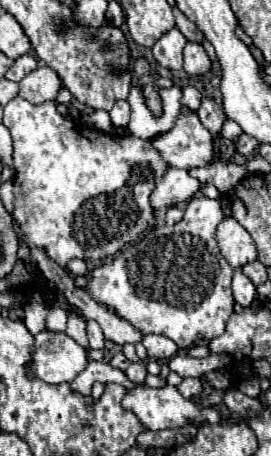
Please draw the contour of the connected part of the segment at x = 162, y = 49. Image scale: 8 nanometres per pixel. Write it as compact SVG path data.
M174 27L170 33L164 33L156 41L156 45L152 47L152 53L162 67L172 69L172 71L180 71L184 45L186 45L186 37L182 37L182 33Z

